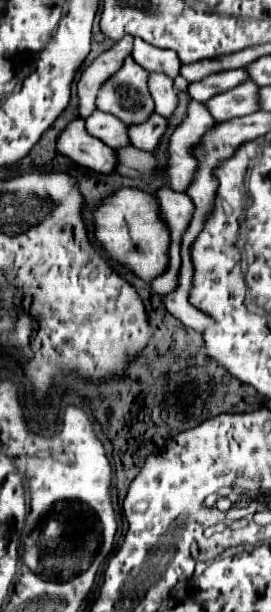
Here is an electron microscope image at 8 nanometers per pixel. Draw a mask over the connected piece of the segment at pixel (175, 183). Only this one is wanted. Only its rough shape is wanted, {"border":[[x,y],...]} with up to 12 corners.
{"border":[[190,100],[168,142],[164,178],[184,192],[196,170],[190,148],[216,122]]}

